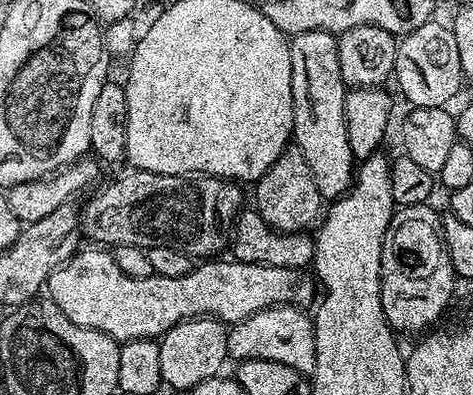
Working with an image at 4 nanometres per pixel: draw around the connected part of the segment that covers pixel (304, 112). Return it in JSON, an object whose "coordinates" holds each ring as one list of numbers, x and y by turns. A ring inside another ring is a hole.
{"coordinates":[[313,30,293,35,289,39,292,56,292,120,294,121,293,145,304,152,304,160,308,160,308,168,312,168,312,180,316,180,316,188,320,188,323,200,337,200,349,191,354,184,356,159,348,144,348,128,346,127,346,96,348,87,340,74,338,39,327,30]]}

